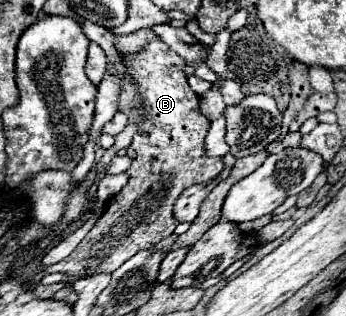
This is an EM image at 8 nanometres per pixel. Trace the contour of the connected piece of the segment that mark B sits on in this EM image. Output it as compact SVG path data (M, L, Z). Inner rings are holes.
M152 39L148 47L132 55L122 55L128 77L140 89L142 121L132 137L132 147L138 157L132 161L126 187L108 201L106 211L78 243L72 255L64 261L44 267L46 273L66 273L72 277L84 277L94 273L112 273L132 255L142 249L150 249L164 237L172 235L178 221L172 207L180 193L192 185L208 183L220 175L224 163L220 157L208 157L204 139L210 129L210 121L200 113L200 97L190 89L184 75L184 59L166 47L160 39Z

